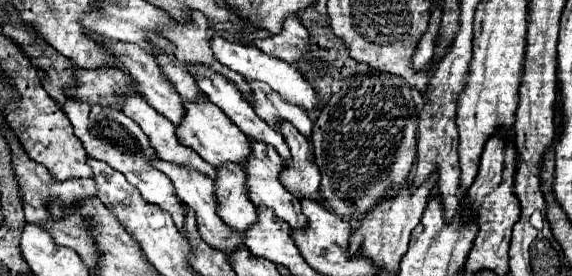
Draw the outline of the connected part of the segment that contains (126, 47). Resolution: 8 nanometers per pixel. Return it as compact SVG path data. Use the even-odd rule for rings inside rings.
M92 33L94 37L96 37L96 41L104 41L104 43L108 43L108 49L112 49L112 53L116 53L116 57L120 57L120 65L124 65L124 71L136 81L136 89L138 89L138 93L158 111L158 113L162 113L164 117L168 117L176 127L182 123L182 119L184 119L184 115L186 115L186 109L184 109L184 99L176 93L176 87L166 79L166 75L162 73L162 69L160 69L160 65L158 65L158 61L156 61L156 57L152 57L152 55L148 55L148 53L144 53L138 45L132 45L132 43L122 43L122 41L116 41L116 39L106 39L106 37L102 37L102 35L96 35L96 33Z

